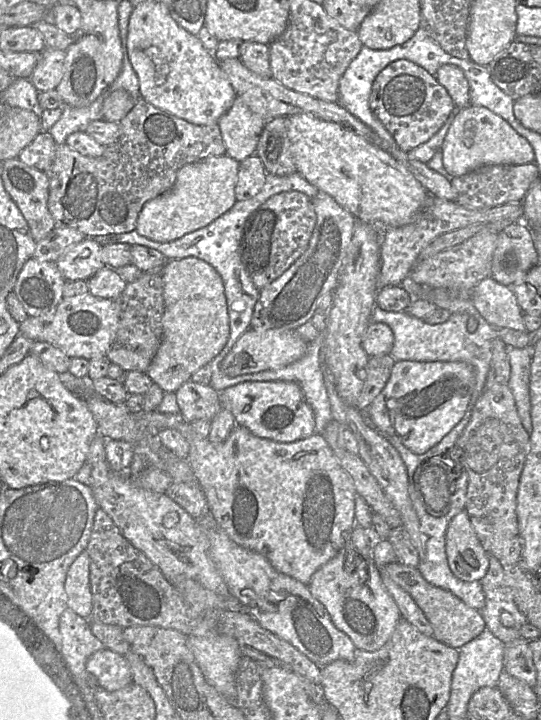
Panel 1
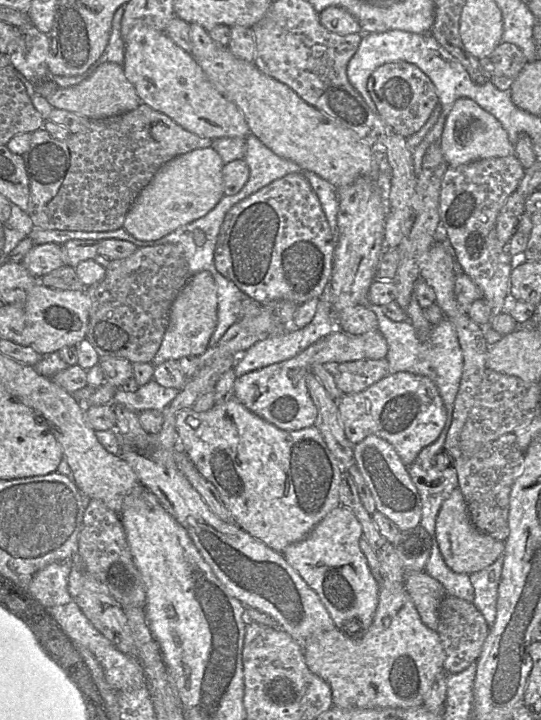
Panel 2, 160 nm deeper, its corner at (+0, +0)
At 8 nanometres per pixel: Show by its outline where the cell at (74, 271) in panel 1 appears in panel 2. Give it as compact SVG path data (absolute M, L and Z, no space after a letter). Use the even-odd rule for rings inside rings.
M60 244L34 245L25 255L21 264L34 277L41 278L51 271L64 266Z

